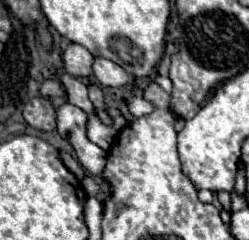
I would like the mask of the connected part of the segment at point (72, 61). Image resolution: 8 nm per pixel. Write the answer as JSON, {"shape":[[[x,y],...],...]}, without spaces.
{"shape":[[[69,44],[63,52],[63,62],[65,62],[65,72],[77,78],[85,78],[91,76],[93,70],[93,56],[87,48],[79,46],[79,44]]]}

